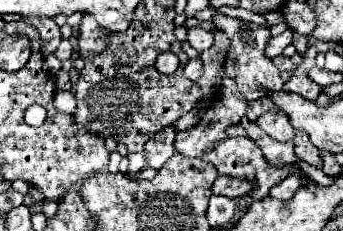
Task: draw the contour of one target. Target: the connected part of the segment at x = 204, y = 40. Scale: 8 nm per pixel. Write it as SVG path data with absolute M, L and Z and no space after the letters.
M191 27L189 29L189 43L201 53L213 45L213 33L205 31L203 27Z

